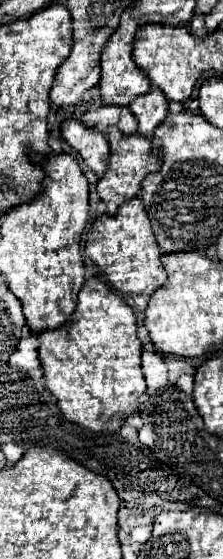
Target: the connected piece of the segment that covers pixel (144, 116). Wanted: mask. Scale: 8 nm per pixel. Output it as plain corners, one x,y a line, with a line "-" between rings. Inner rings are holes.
152,86
150,92
134,98
130,110
138,118
138,134
150,138
156,126
160,126
168,114
168,100
160,88

